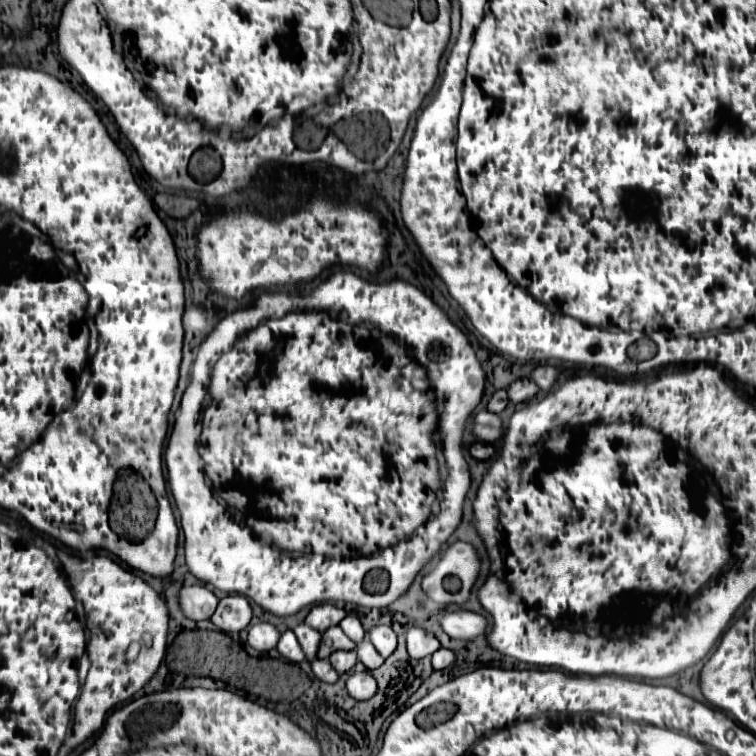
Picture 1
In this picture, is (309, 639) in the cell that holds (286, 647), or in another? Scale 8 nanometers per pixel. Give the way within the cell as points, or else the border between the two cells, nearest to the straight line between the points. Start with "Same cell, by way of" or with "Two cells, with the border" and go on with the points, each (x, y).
Two cells, with the border (291, 628), (295, 632), (295, 635), (297, 636), (299, 643), (301, 644), (301, 649), (305, 654), (306, 660)

